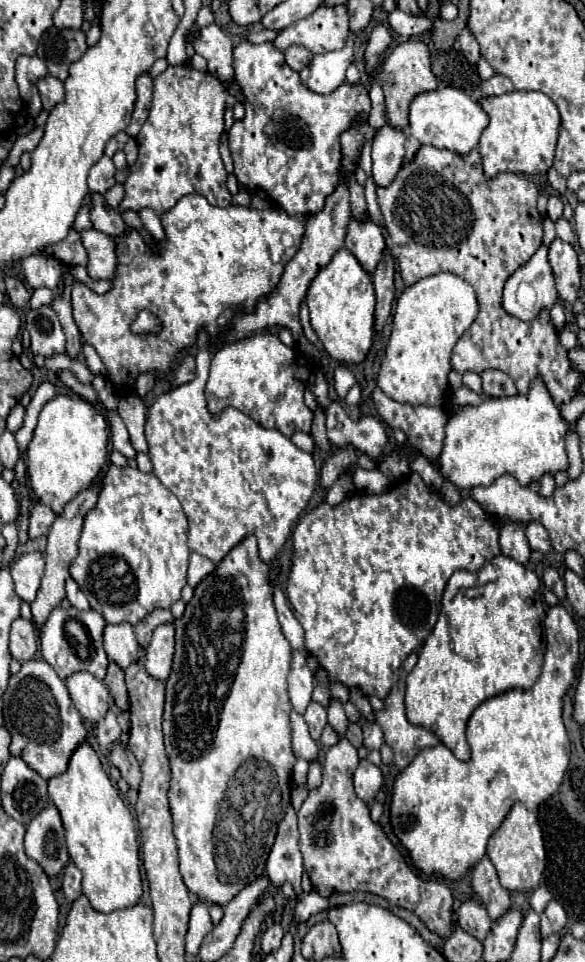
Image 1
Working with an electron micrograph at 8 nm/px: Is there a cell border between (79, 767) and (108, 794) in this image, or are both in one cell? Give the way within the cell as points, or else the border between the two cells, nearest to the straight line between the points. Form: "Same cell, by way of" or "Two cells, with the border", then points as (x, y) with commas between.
Same cell, by way of (93, 782)

